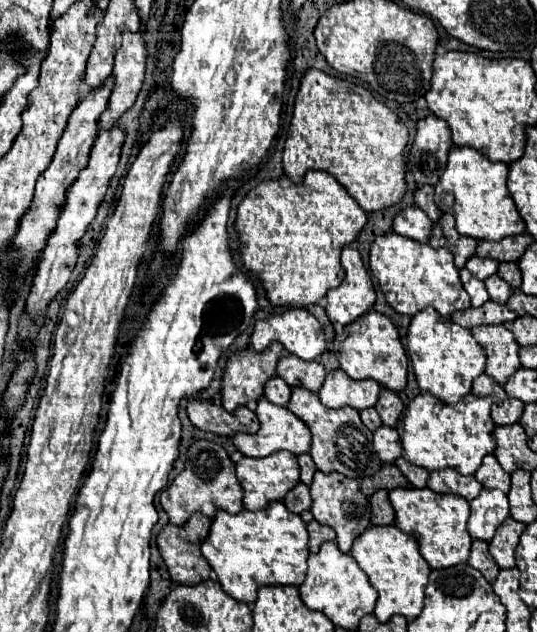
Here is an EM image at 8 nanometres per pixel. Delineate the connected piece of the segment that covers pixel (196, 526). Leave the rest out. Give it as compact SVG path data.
M195 513L187 525L183 527L175 527L175 525L165 525L163 531L159 533L157 537L157 547L159 547L159 553L161 557L165 559L167 563L167 569L169 569L169 575L175 583L179 585L197 585L201 581L207 581L211 579L211 565L207 563L207 559L203 557L201 553L201 543L205 541L205 537L209 535L209 529L211 529L211 519L201 515L201 513Z

